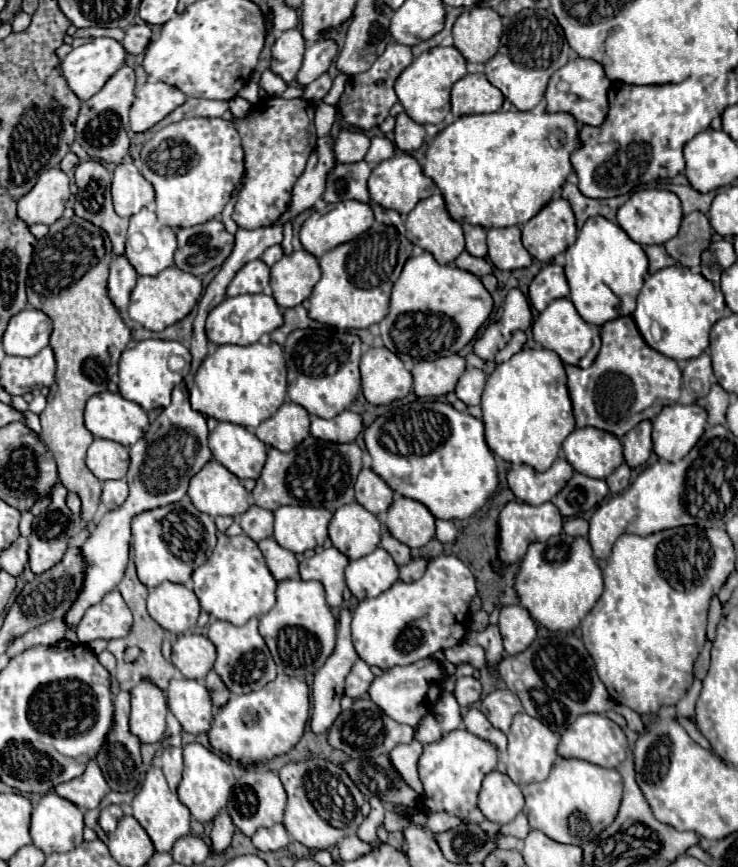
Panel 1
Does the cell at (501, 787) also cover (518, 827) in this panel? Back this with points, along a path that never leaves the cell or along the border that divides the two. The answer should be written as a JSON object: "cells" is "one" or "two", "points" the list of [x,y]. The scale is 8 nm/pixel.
{"cells":"two","points":[[501,825],[508,824],[509,822],[511,822],[511,820],[514,820],[516,817],[521,815]]}

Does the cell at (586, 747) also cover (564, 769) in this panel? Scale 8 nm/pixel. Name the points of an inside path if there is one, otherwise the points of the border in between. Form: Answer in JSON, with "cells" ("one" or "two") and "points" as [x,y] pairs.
{"cells":"two","points":[[559,758],[576,758],[587,762],[591,762],[591,764],[596,764],[597,766],[602,766],[603,768],[619,769]]}

